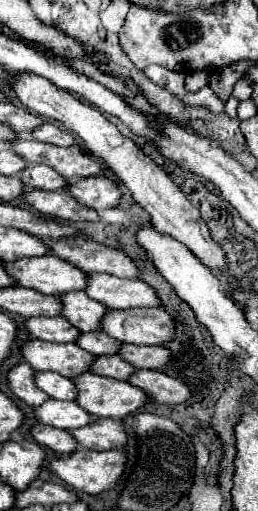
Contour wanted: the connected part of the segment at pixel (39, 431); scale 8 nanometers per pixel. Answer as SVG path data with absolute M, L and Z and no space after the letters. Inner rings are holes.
M35 424L31 428L31 436L35 438L37 444L53 450L55 454L71 454L77 448L77 442L73 440L73 436L67 430L57 430L53 426Z

